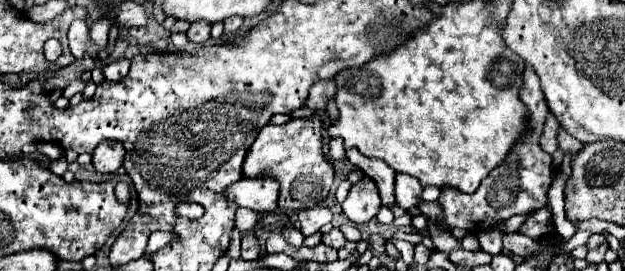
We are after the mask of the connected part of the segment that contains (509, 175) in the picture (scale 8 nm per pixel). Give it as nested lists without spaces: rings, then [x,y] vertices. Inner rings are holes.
[[[527,66],[523,72],[523,88],[519,92],[519,98],[523,100],[523,104],[529,110],[529,120],[527,120],[529,128],[523,132],[521,140],[511,148],[511,152],[501,162],[501,166],[495,168],[493,172],[489,172],[489,176],[481,182],[481,186],[473,194],[465,194],[465,192],[459,192],[457,188],[449,188],[449,186],[441,188],[439,202],[445,210],[445,216],[443,216],[445,226],[463,228],[469,234],[481,234],[483,230],[489,230],[489,228],[505,222],[511,216],[529,214],[537,208],[547,206],[547,200],[549,200],[547,194],[549,194],[555,170],[553,170],[551,154],[547,154],[539,146],[539,140],[543,134],[545,118],[549,114],[549,106],[539,88],[539,76],[535,74],[533,66]]]

